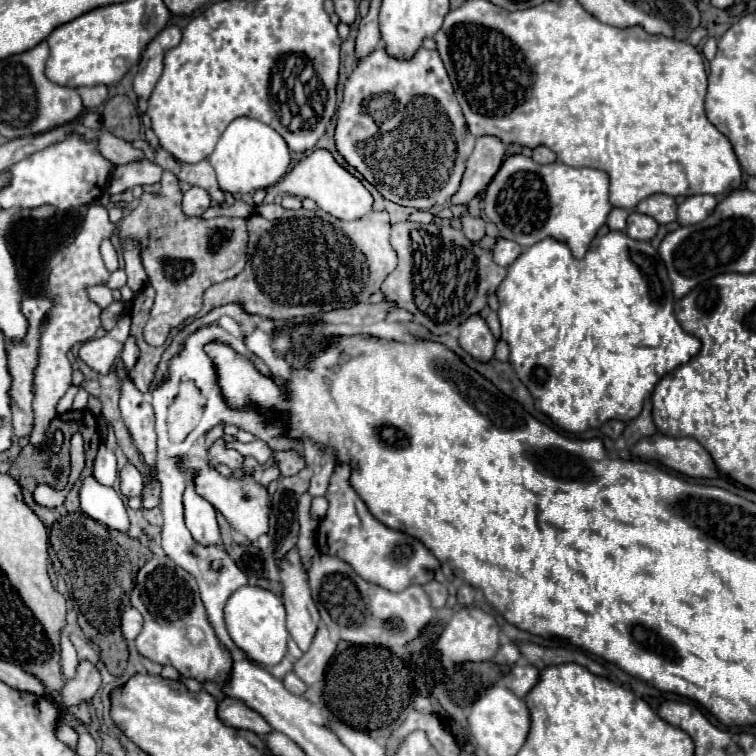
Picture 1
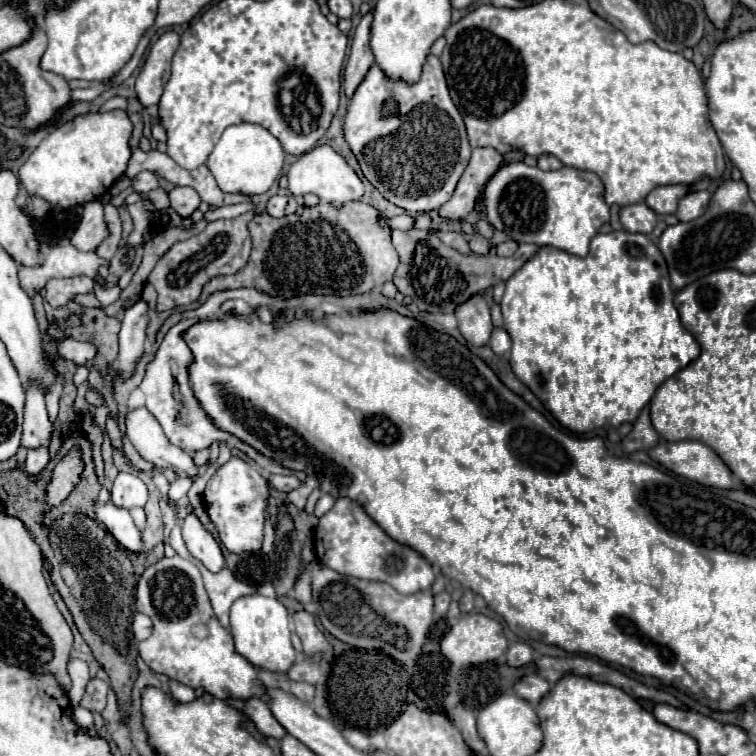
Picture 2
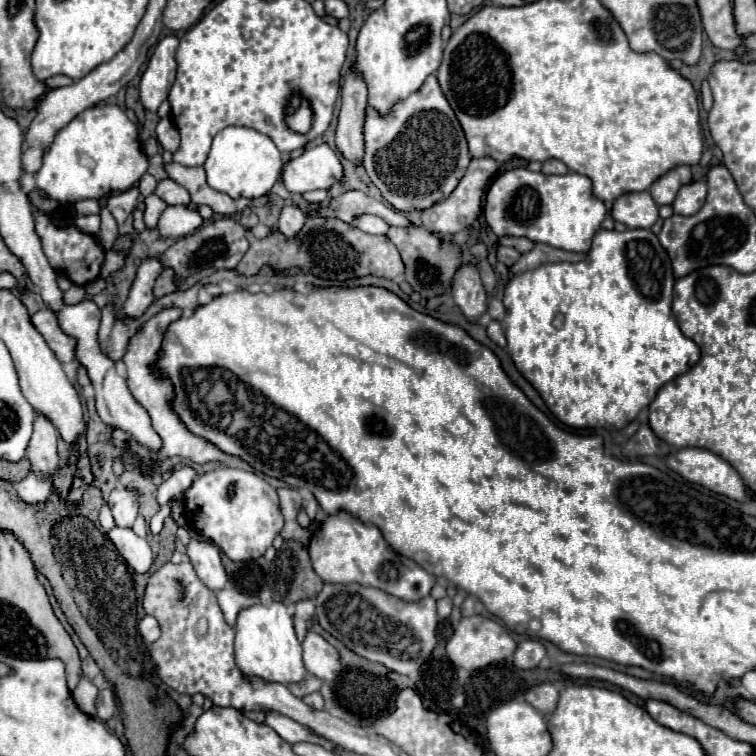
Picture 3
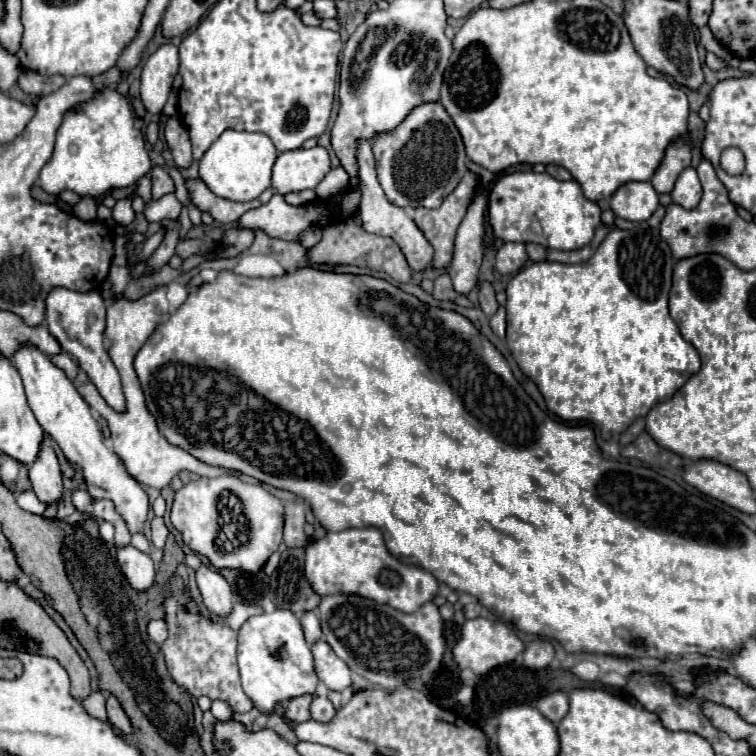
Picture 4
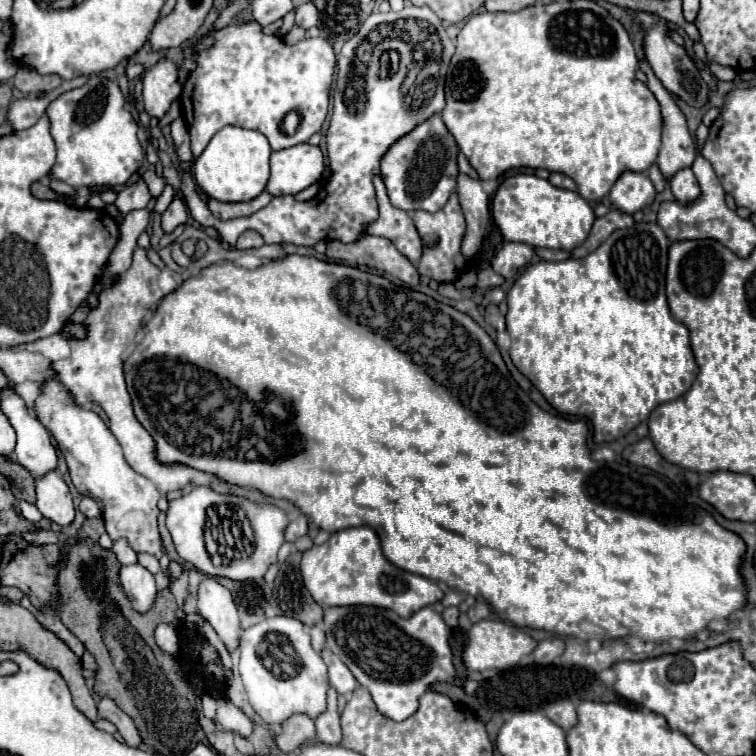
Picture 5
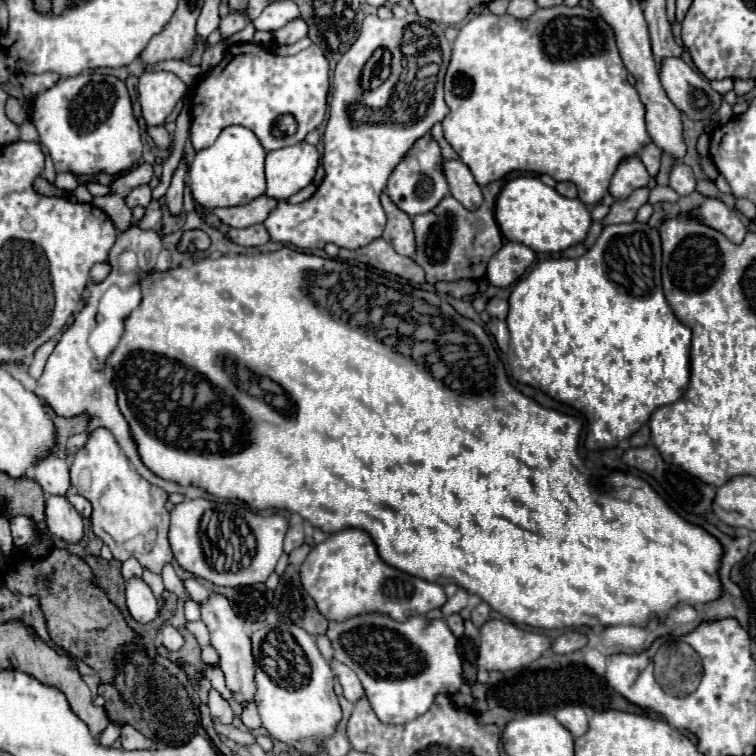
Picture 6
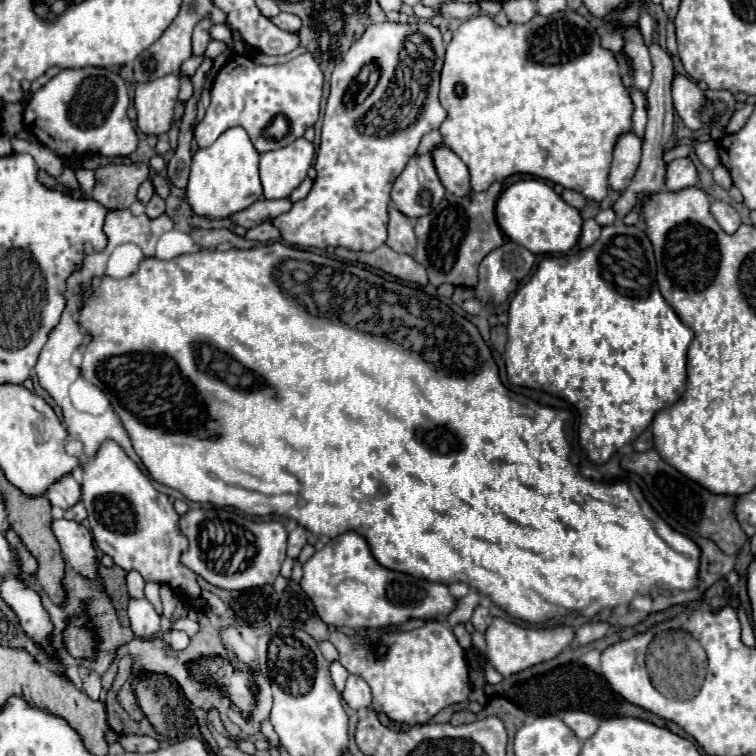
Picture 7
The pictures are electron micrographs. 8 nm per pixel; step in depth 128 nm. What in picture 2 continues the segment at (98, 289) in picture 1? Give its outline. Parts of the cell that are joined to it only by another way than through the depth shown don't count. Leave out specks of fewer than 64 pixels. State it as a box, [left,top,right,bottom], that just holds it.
[44,276,94,308]

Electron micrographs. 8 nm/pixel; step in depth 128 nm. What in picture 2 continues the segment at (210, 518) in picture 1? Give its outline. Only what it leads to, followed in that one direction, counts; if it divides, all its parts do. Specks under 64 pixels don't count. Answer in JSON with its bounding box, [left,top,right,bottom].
[182,512,224,572]

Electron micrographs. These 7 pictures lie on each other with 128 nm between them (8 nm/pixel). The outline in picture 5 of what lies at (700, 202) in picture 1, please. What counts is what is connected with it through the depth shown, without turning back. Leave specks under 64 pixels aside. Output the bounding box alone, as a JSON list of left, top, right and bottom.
[670,168,700,202]

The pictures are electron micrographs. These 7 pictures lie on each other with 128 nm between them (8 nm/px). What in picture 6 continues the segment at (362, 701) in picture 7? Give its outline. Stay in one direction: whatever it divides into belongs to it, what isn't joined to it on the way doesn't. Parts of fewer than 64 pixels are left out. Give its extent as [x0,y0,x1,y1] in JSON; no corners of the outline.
[330,658,364,702]

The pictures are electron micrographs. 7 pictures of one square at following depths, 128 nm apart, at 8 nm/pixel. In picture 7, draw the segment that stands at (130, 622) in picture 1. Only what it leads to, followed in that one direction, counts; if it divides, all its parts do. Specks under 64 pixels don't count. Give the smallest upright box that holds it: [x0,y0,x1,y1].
[168,630,190,650]

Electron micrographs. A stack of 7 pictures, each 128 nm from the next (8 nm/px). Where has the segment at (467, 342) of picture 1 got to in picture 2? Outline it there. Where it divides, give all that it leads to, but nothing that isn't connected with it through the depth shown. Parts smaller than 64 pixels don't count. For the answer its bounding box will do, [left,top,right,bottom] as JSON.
[456,296,492,346]

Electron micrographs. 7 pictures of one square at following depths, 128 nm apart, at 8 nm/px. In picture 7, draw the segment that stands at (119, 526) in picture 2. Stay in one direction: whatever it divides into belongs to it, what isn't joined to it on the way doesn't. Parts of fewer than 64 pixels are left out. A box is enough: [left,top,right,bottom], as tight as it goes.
[128,598,160,638]

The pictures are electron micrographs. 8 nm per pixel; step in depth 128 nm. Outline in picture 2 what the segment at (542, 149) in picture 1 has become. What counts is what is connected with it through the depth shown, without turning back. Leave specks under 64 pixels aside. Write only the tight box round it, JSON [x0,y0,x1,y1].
[538,154,562,170]

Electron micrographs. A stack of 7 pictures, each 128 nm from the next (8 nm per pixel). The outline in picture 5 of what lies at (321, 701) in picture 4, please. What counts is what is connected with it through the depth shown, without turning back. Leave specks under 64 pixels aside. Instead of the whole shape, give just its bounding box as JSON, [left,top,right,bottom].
[316,688,340,744]

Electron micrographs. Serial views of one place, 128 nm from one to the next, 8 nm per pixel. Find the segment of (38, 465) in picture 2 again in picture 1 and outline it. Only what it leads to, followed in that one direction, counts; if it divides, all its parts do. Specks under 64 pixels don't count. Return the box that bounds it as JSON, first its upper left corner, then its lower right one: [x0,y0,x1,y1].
[30,204,116,452]

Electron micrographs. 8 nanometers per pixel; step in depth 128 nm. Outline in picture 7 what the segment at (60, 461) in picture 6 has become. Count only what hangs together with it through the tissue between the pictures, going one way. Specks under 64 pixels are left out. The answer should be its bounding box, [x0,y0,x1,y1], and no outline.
[46,474,80,510]

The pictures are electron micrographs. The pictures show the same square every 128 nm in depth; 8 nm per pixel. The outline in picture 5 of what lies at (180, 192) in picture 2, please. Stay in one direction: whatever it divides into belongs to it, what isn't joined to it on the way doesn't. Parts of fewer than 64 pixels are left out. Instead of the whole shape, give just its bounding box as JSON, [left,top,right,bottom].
[144,170,166,198]

